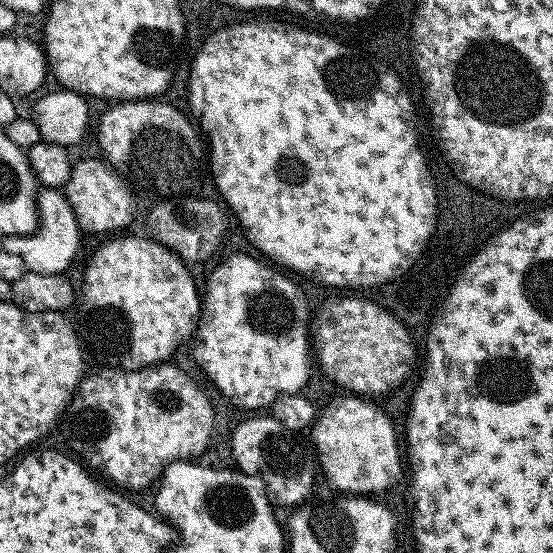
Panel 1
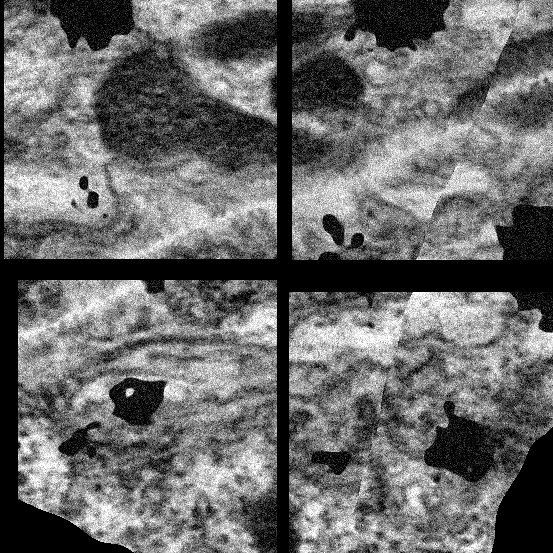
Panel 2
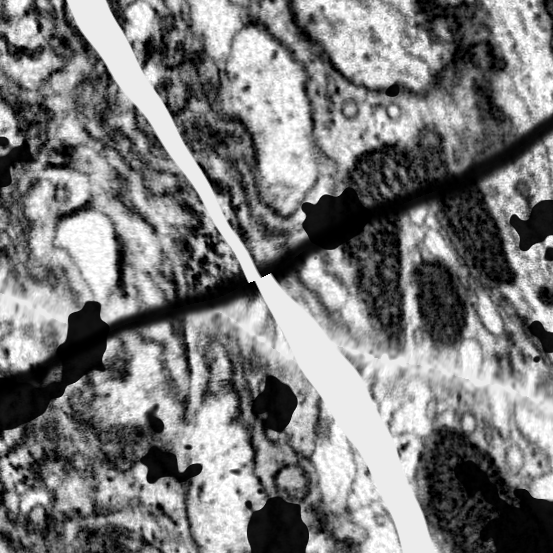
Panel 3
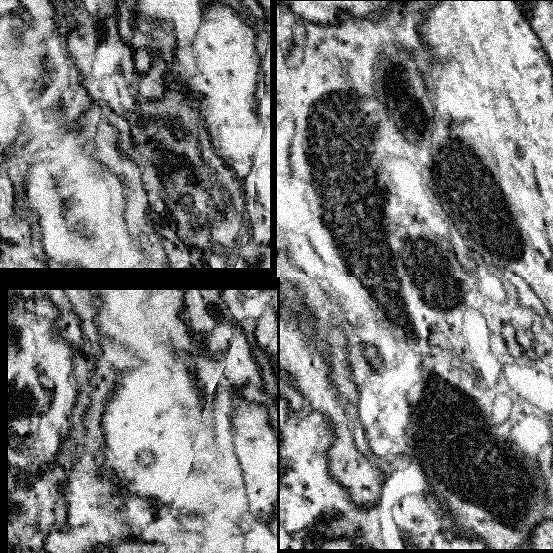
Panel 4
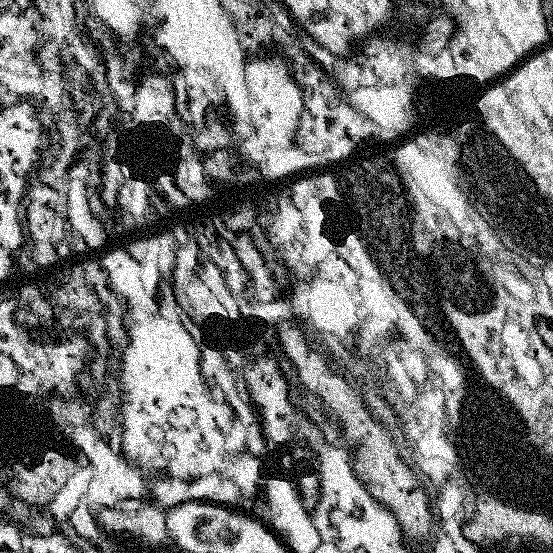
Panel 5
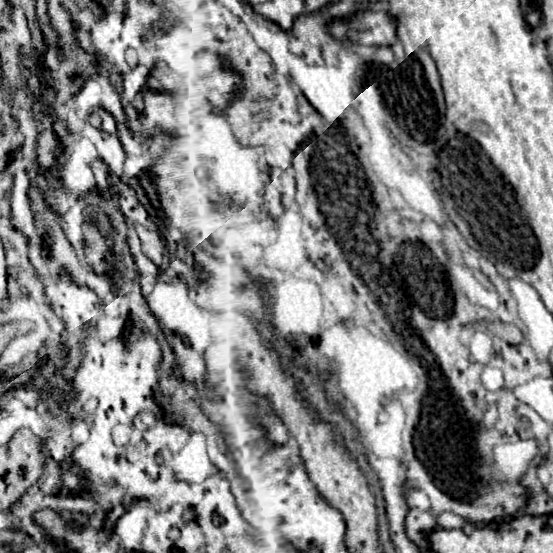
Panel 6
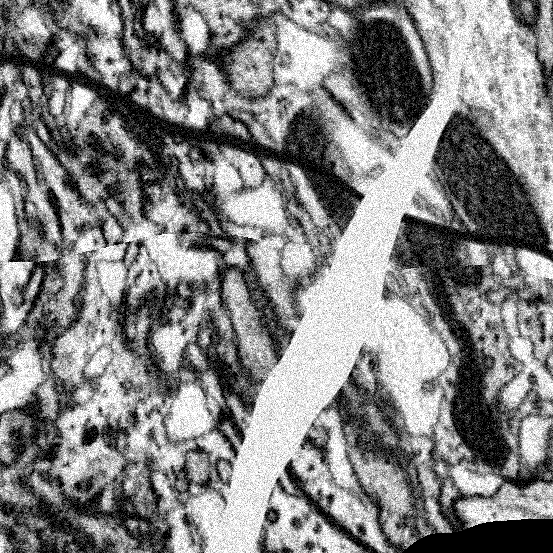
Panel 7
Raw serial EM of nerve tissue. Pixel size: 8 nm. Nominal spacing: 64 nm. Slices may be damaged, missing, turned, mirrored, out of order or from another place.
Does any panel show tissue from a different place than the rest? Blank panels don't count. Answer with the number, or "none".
1

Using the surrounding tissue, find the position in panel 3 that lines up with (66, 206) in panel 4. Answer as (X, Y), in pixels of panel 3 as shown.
(45, 232)

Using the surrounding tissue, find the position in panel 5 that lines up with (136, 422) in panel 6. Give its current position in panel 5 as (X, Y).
(170, 419)

